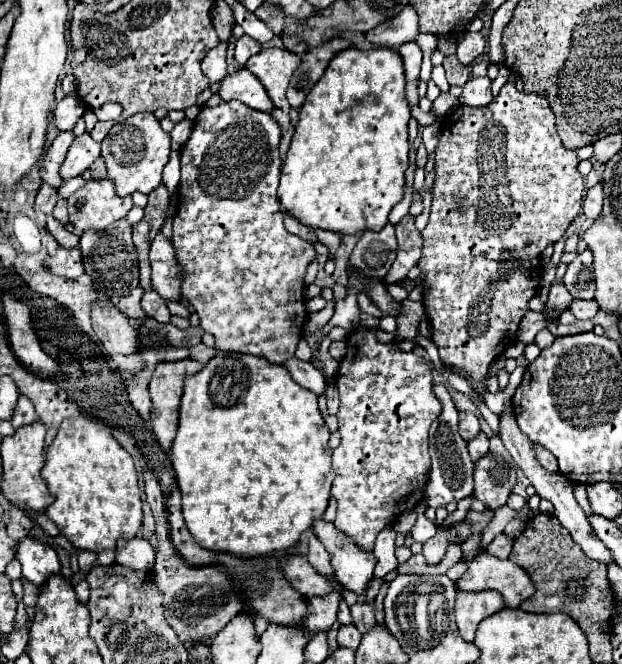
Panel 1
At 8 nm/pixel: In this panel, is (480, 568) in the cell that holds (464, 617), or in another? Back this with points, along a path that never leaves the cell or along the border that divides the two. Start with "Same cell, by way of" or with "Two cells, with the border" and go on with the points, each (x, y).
Two cells, with the border (457, 588), (462, 589), (463, 591), (470, 592), (484, 590), (498, 591), (502, 595), (503, 601), (506, 603), (506, 606)

